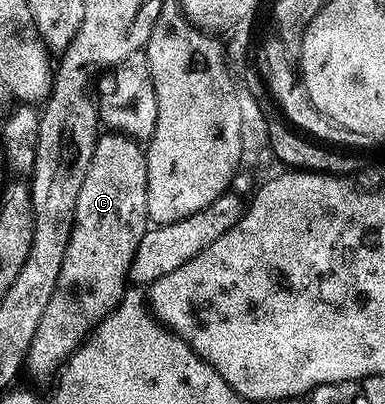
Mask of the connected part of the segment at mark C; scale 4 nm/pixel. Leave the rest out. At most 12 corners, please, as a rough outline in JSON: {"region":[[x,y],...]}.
{"region":[[104,132],[26,371],[54,378],[119,306],[147,154]]}

